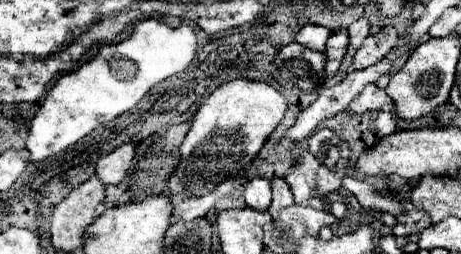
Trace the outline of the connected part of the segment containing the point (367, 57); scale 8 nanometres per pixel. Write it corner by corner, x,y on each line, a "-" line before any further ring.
392,25
382,27
378,33
370,35
362,43
362,47
356,51
356,55
352,59
352,69
366,69
370,65
376,65
396,47
396,43
398,43
396,27
392,27

